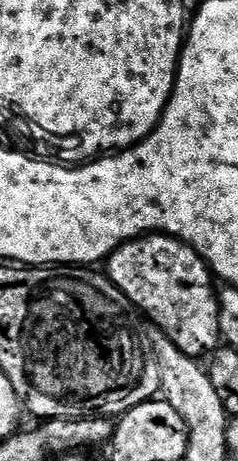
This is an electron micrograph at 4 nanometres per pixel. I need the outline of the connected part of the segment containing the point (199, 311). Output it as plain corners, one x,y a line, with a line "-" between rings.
166,233
137,237
133,241
126,241
107,258
105,273
130,299
136,310
152,326
160,328
185,355
199,359
202,358
202,353
210,354
220,344
217,285
207,262
203,260
203,254
192,245
186,245
184,241
179,241
175,237
168,237

